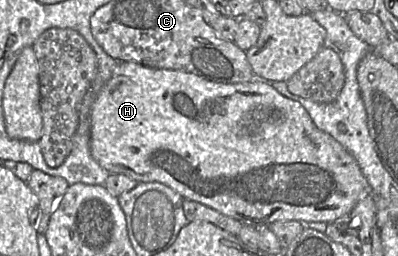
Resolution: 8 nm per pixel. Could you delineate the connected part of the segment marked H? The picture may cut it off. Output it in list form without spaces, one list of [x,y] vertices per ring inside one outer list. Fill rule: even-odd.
[[[132,61],[119,62],[92,104],[90,151],[97,163],[110,174],[123,174],[138,183],[160,182],[172,188],[183,199],[199,202],[243,225],[267,227],[278,220],[332,223],[335,219],[349,214],[360,199],[371,195],[371,188],[354,157],[332,136],[319,130],[299,102],[283,96],[271,84],[260,81],[212,82],[186,71],[152,68]]]

